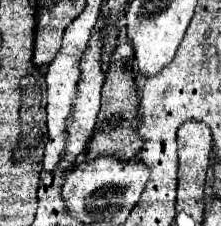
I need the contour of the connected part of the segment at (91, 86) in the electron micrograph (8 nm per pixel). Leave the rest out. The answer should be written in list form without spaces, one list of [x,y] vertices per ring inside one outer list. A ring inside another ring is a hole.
[[[99,16],[99,24],[93,28],[89,46],[83,52],[83,58],[81,58],[81,80],[79,80],[79,90],[77,90],[77,96],[75,96],[75,102],[73,102],[73,114],[67,120],[67,132],[69,132],[69,136],[67,136],[67,148],[65,148],[65,154],[63,154],[63,160],[69,160],[69,162],[75,162],[77,156],[83,152],[87,140],[93,134],[93,126],[95,126],[97,114],[99,114],[101,86],[103,86],[103,80],[105,80],[105,74],[101,70],[101,48],[99,48],[103,44],[101,30],[103,30],[103,16]]]

